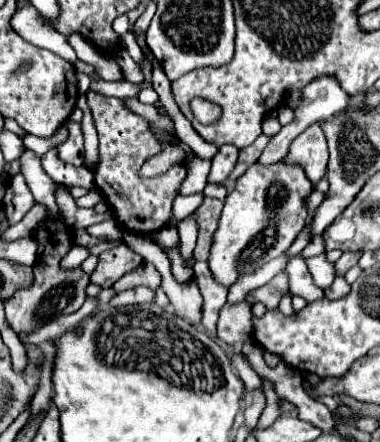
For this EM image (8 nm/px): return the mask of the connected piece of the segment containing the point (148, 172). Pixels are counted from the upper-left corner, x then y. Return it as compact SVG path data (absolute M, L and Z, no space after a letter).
M149 121L149 127L151 131L155 133L155 137L159 139L161 143L161 151L157 155L153 155L151 159L145 161L145 165L141 165L141 173L139 177L141 179L153 179L153 177L159 177L163 173L167 173L173 165L177 163L183 163L187 165L191 159L193 159L193 153L189 149L185 149L179 141L175 141L173 137L169 137L163 129L159 129L155 123Z

